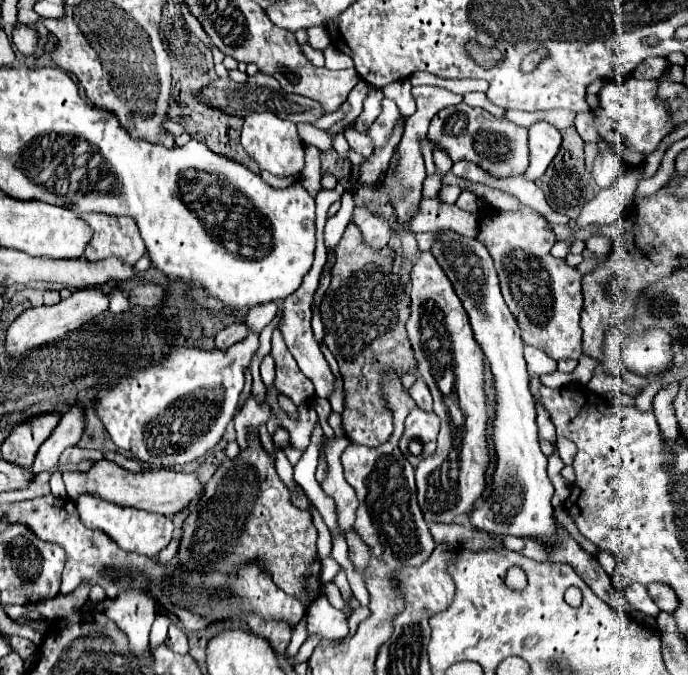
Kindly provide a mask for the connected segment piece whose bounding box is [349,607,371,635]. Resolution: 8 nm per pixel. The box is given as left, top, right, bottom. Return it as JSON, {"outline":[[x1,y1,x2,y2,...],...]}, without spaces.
{"outline":[[357,607,357,609,351,613,351,617,349,617,349,635,355,633,357,625,359,625,363,619,367,619,369,615,371,615,371,611,369,611,367,607]]}

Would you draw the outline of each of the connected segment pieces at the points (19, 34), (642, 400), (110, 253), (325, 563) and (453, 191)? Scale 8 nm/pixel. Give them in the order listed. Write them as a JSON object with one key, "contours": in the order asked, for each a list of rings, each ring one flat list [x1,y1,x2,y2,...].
{"contours":[[[17,23,17,25,15,25,15,31,13,31,13,43,17,45,17,49,19,49,23,55,31,55,31,53,35,51,35,43,37,43,35,29,29,27,29,25]],[[651,383,647,385,637,397,635,397,635,407,639,411,651,411,653,409,653,397,661,389,661,383]],[[85,213,81,217,93,229,93,239,83,251,87,261,117,257,123,263,135,265,145,255,145,245,133,219,101,213]],[[331,556,321,560,321,565,321,580,323,582,333,581,339,572,340,566]],[[443,185,441,191,439,191,439,195,437,195,437,199,441,203,451,203,453,205,459,195,461,195,461,189,457,185]]]}

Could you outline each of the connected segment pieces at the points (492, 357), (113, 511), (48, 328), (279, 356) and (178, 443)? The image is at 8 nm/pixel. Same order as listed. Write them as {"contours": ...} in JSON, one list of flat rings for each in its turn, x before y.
{"contours":[[[453,229,435,231,431,253,453,283,455,293,469,315,475,339,491,365,497,389,497,417,493,421,497,469,493,475,491,493,485,495,485,501,479,501,469,515,471,523,477,529,497,531,499,535,539,539,539,543,553,551,561,545,551,507,553,483,547,475,547,457,541,453,537,441,535,401,529,391,529,373,523,359,523,341,515,317,503,301,493,259,479,239,461,235]],[[81,495,75,501,75,505,77,505,79,517,81,517,85,527,105,531,125,551,135,551,135,553,145,555,145,557,155,557,171,541,173,523,169,517,153,515,149,511,137,511,135,507,121,507,121,505,109,503,105,499,99,499,95,495]],[[81,289,81,291,75,291,69,299,63,299,61,303,57,303,57,305,41,305,41,307,25,309,25,313,21,313,21,317,17,317,9,325,5,341,3,341,3,349,9,357,19,357,19,355,23,355,31,349,37,349,39,345,61,339,67,331,73,331,73,329,81,327,83,323,101,315,107,307,109,307,107,293,103,293,99,289]],[[279,329,273,331,271,345,273,345,271,355,273,355,275,367,277,367,275,387,281,393,289,395,295,405,309,403,315,397,315,387,305,375,301,375,301,371,297,371,297,363,293,363,293,355,289,355,289,349,285,347,285,341,281,339]],[[249,329,247,339,229,347,229,351,201,351,179,347,171,351,171,355,159,363,151,365,149,369,135,371,133,375,125,375,117,381,115,387,101,391,97,401,97,415,101,417,105,429,109,431,113,443,123,449,131,451,131,455,151,467,157,469,171,469,175,465,185,465,199,457,205,457,211,447,223,437,227,423,233,419,239,397,245,385,245,373,257,353,259,335]]]}

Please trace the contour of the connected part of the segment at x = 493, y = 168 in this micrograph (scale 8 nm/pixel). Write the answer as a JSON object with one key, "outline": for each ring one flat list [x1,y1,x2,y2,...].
{"outline":[[463,101,441,109,437,117,431,119,429,141,447,151,453,161,473,161,493,177,515,177,521,175,529,165,525,127,519,127,507,119,499,121,489,111,469,107]]}

